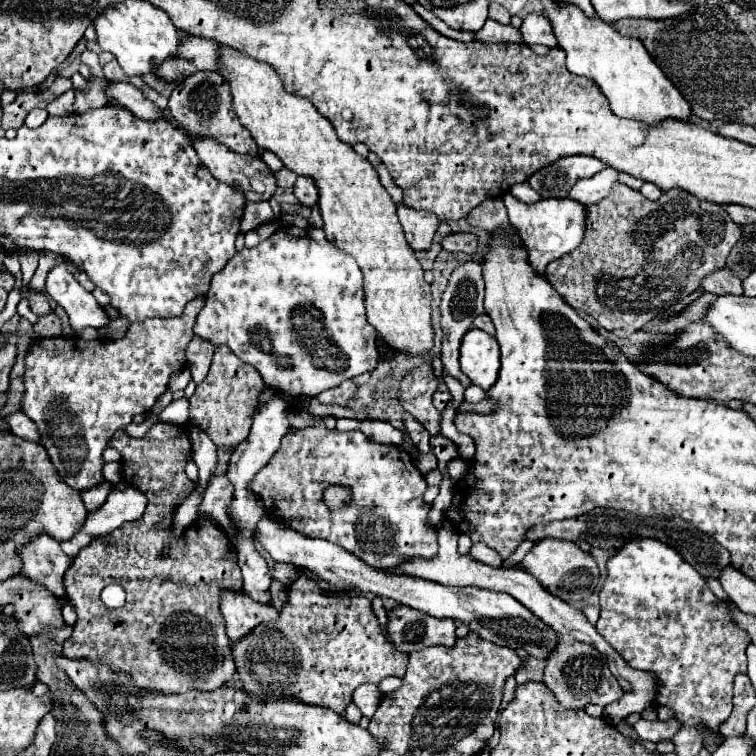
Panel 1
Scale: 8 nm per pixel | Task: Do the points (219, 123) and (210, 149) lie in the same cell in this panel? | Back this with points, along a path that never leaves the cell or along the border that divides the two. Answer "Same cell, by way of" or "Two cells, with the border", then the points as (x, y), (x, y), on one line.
Two cells, with the border (187, 134), (216, 138), (218, 142), (226, 145), (227, 149), (232, 149), (238, 154), (251, 154), (253, 156), (259, 153)

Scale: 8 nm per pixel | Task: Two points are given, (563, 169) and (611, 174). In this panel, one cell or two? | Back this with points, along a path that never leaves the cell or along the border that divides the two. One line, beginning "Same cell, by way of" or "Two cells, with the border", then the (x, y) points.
Two cells, with the border (568, 197), (570, 190), (580, 180), (592, 178), (592, 176), (599, 174), (602, 170), (604, 170), (604, 168), (607, 167)

